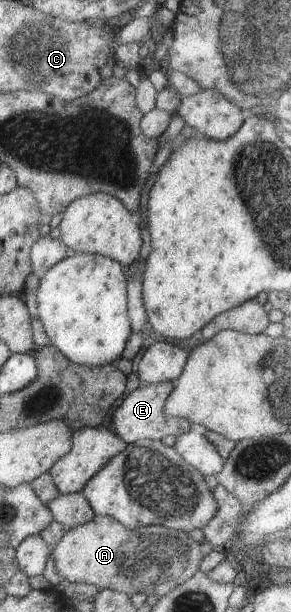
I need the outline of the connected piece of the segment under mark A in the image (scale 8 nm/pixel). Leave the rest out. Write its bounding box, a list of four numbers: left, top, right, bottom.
[51,515,202,596]

